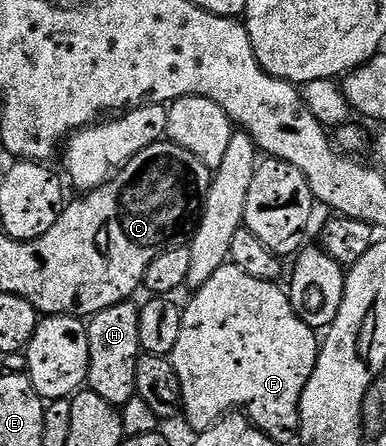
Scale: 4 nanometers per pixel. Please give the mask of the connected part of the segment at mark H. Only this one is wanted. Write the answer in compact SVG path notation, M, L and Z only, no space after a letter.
M126 301L111 309L103 309L95 313L87 323L87 345L89 346L88 390L99 393L103 401L118 409L131 401L137 393L137 361L141 358L141 342L139 341L138 304Z

